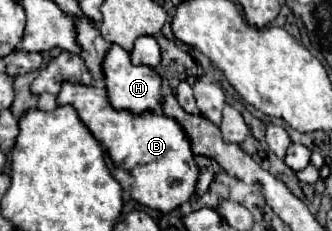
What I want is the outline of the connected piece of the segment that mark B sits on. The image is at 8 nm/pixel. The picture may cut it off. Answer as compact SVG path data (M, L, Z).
M71 82L63 84L57 94L57 104L71 104L77 110L79 118L109 154L111 176L133 200L143 206L169 212L193 196L199 168L193 160L189 142L185 140L183 128L173 118L155 112L131 114L127 110L115 110L109 104L107 90L103 86L83 86Z

